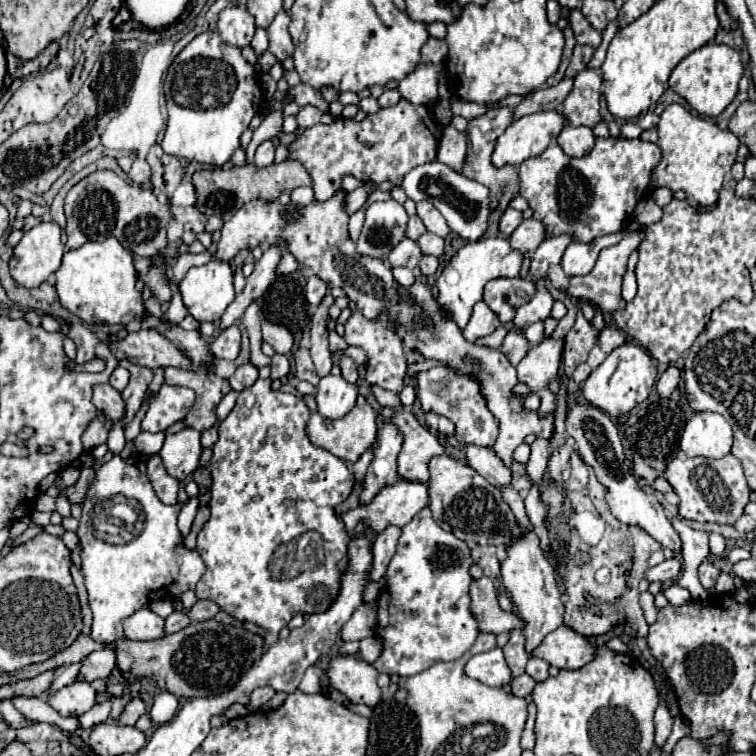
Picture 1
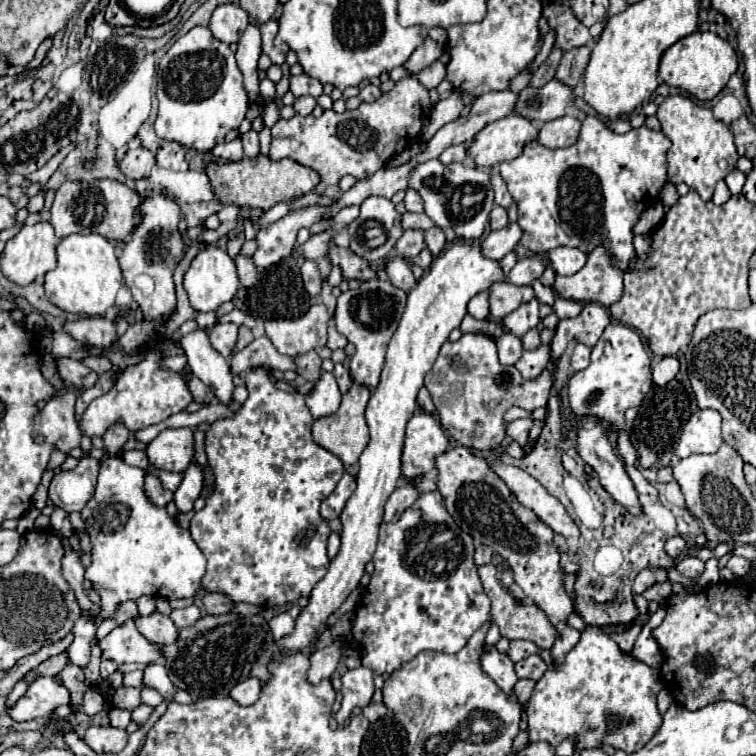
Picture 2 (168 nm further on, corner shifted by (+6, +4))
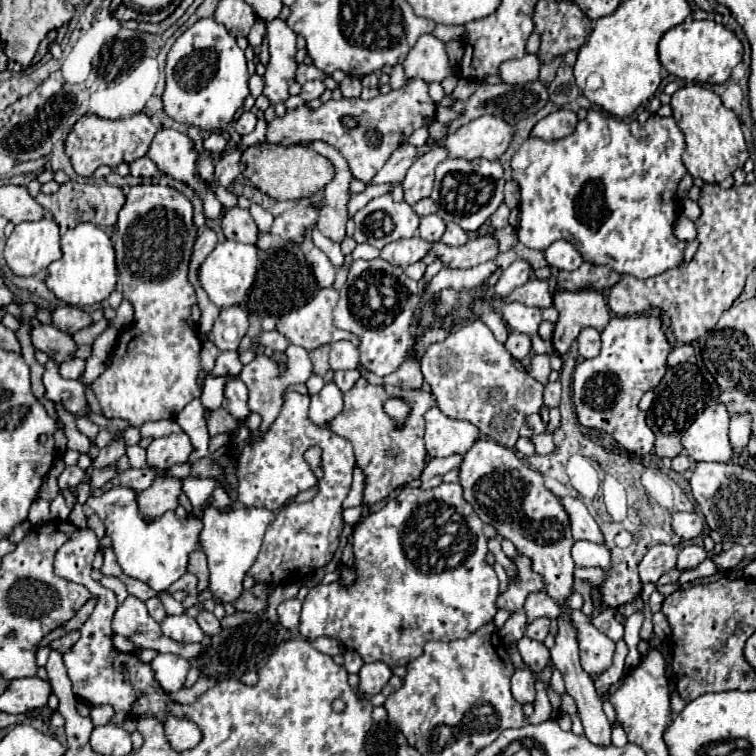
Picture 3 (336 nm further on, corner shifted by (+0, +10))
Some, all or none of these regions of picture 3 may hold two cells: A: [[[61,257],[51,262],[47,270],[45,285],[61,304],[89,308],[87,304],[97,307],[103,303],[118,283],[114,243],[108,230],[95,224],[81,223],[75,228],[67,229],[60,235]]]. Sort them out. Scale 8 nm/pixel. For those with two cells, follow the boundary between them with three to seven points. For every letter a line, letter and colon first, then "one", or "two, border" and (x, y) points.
A: one

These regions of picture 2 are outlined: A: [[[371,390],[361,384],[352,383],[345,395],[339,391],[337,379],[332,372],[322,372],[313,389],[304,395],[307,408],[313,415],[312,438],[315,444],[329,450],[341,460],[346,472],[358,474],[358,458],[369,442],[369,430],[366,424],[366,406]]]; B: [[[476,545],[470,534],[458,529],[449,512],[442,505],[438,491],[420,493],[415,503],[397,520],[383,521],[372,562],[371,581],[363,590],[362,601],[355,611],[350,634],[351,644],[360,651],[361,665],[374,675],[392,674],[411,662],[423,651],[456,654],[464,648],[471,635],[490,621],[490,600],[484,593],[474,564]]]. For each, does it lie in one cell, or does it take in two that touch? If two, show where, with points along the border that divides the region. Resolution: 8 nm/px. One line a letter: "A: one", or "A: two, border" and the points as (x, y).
A: two, border (342, 395), (339, 407), (333, 413), (314, 419)
B: one

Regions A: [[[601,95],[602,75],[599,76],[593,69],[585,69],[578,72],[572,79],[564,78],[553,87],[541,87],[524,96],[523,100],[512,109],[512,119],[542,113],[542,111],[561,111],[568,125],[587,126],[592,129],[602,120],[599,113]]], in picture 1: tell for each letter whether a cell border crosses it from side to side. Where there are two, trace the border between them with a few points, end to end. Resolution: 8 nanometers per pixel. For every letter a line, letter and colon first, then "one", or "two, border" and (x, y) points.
A: two, border (572, 78), (572, 86), (562, 100), (560, 110)

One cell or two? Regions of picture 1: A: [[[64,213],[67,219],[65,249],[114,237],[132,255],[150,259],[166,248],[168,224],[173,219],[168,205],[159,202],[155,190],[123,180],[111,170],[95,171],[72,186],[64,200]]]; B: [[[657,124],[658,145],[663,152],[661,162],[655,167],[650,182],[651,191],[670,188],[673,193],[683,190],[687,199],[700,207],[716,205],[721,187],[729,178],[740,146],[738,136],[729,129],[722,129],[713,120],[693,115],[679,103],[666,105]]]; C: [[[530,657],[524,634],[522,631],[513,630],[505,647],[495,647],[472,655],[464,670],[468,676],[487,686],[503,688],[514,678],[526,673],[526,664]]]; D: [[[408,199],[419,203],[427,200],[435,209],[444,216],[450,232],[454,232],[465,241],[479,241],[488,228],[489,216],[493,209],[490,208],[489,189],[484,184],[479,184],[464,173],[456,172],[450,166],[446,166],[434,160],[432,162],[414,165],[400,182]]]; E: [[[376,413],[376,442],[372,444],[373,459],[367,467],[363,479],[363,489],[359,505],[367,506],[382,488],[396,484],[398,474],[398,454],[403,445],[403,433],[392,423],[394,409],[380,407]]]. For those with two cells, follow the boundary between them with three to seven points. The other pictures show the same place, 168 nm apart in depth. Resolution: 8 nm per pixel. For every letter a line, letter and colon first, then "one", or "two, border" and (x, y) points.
A: one
B: one
C: two, border (502, 648), (504, 660), (514, 677)
D: one
E: one

